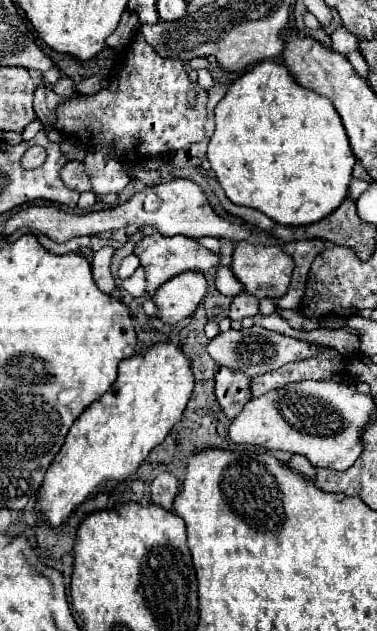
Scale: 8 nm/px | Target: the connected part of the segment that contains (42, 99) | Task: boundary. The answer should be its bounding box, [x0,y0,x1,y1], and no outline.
[34,85,66,127]

